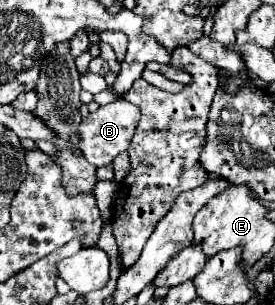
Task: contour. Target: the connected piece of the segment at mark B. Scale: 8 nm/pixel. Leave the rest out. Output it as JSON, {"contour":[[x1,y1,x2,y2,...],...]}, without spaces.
{"contour":[[116,99,114,103,102,105,98,107,96,113,90,113,88,117,84,117,80,123,80,151,84,153,88,163,102,167,112,163,118,153,126,151,132,141,138,119,140,119,140,109,128,103,126,99]]}

